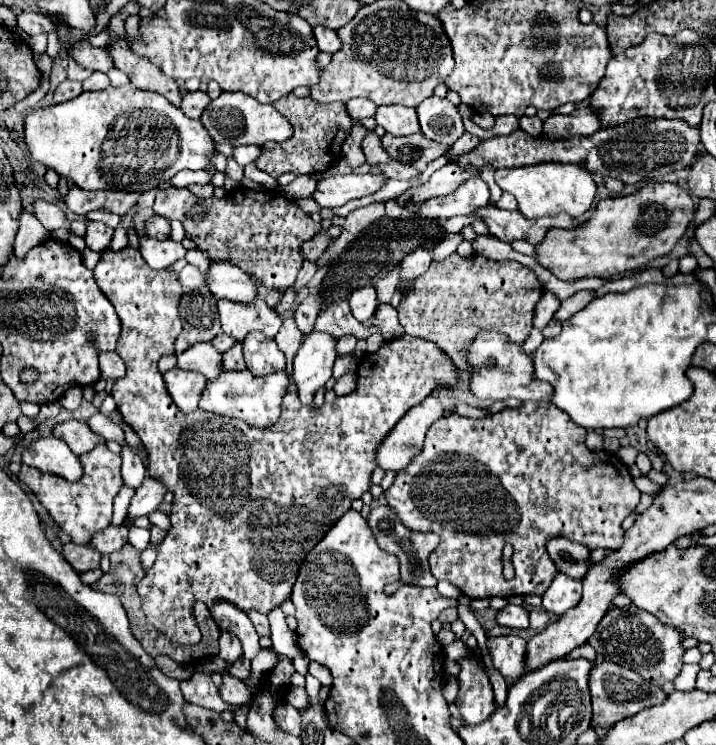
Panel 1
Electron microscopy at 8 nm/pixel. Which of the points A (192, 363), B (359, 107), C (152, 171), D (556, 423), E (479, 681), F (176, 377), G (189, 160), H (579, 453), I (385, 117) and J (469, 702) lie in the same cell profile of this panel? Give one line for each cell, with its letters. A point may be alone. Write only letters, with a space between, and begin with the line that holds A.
A
B
C G
D H
E J
F
I

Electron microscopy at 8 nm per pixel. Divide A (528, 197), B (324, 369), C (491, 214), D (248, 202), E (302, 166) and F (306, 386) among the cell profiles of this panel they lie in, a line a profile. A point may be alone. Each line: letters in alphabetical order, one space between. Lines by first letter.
A
B F
C
D
E

